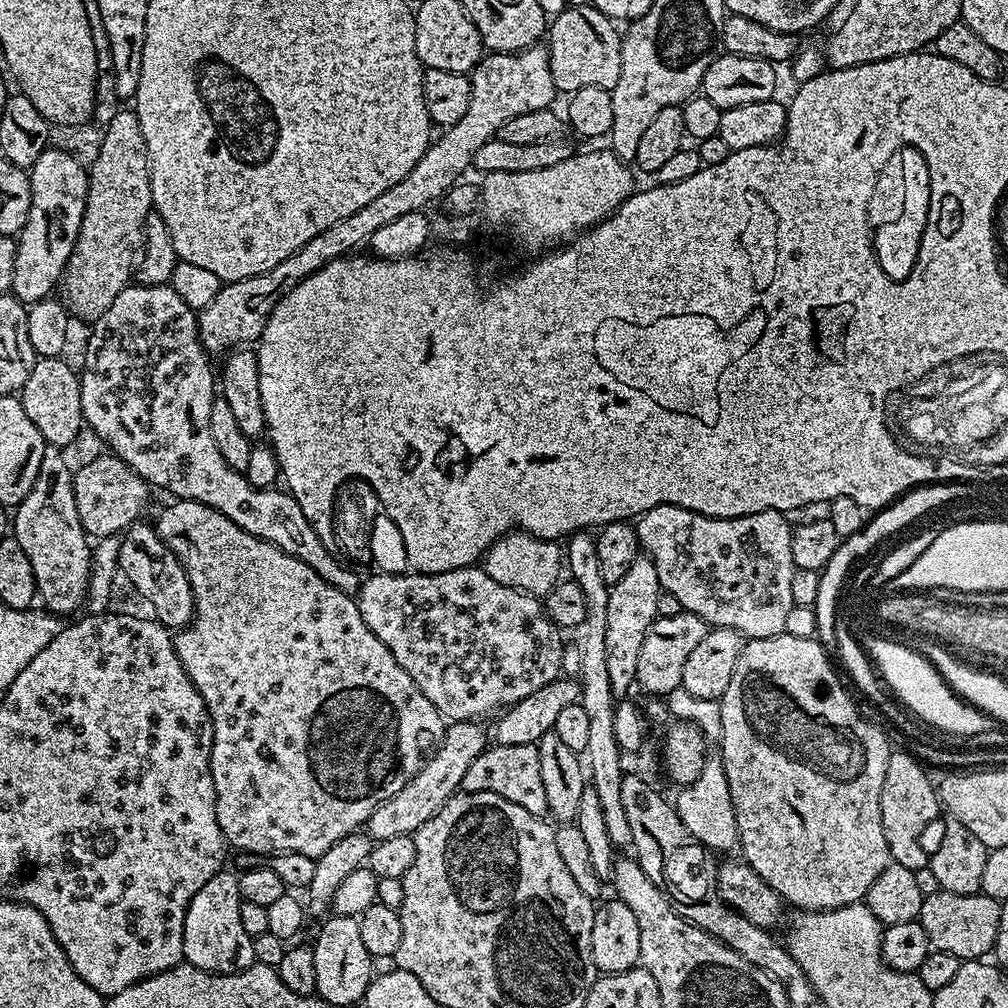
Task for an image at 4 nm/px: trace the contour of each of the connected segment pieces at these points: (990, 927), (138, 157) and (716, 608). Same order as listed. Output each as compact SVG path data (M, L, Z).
M938 891L924 898L918 917L929 945L937 952L954 954L961 962L980 960L993 951L998 938L1001 901L983 894L954 894Z
M119 110L105 126L99 145L95 149L96 161L90 164L88 173L88 197L86 210L82 214L80 236L76 239L76 248L68 259L68 268L62 277L62 303L73 317L87 322L95 322L110 310L114 298L129 287L134 276L138 257L144 246L144 223L149 212L153 211L150 170L148 169L148 151L146 138L142 138L142 126L138 126L135 111Z
M663 504L640 515L634 527L641 549L654 562L654 570L658 570L661 589L674 594L683 611L698 614L711 627L738 630L748 640L761 640L785 635L786 618L793 606L797 566L790 551L793 525L788 520L785 513L771 510L723 520Z

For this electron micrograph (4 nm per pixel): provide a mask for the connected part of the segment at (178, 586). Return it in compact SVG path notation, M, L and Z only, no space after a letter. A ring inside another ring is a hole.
M137 522L120 536L118 552L118 572L132 583L132 588L146 600L155 619L169 630L187 627L195 612L192 587L180 559L166 546L166 542L157 534L151 523Z

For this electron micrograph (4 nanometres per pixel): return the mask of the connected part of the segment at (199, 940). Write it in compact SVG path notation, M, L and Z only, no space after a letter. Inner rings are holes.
M221 870L204 883L202 890L190 898L182 930L184 960L198 970L217 972L219 976L238 974L256 963L252 936L242 926L240 877L234 871Z

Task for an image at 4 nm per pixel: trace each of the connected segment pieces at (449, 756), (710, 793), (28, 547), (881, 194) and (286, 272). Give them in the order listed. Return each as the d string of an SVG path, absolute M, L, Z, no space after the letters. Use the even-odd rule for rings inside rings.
M457 720L445 727L443 742L425 759L414 778L370 814L366 831L373 841L395 838L398 834L413 835L450 797L461 791L460 783L466 770L470 770L470 762L490 744L489 733L488 736L484 733L482 725L474 720Z
M709 751L697 780L688 787L681 787L676 793L678 793L674 796L676 813L682 818L686 830L690 830L690 834L694 834L694 838L698 838L700 844L717 853L728 852L739 845L740 835L736 829L736 815L732 809L730 786L726 782L724 763L719 751Z
M45 447L42 463L38 465L38 478L34 482L34 486L30 486L30 494L26 494L26 498L22 498L22 502L15 505L14 511L11 513L10 532L15 536L18 546L22 546L26 558L30 558L30 567L34 569L34 582L39 603L44 603L41 605L47 611L61 618L68 618L79 613L80 607L85 607L88 598L88 583L92 577L93 545L78 518L78 506L74 502L74 486L72 485L74 468L73 465L68 465L68 460L64 456L67 456L65 449Z
M901 142L884 156L884 164L876 168L876 176L872 176L872 192L868 192L868 200L860 204L860 216L864 216L864 228L868 228L868 252L872 252L872 264L880 271L882 282L898 286L901 282L899 274L907 274L914 270L914 264L920 264L918 250L922 246L922 234L928 221L928 205L923 199L908 200L899 204L892 192L884 192L884 188L896 188L900 180L896 175L900 167L908 171L904 184L908 188L917 188L920 194L927 193L930 174L926 166L924 148L920 144Z
M544 46L523 48L520 52L488 52L481 55L470 73L470 79L472 89L466 114L462 114L456 124L447 125L442 138L429 143L414 170L410 170L410 174L406 174L406 178L402 178L398 186L390 186L390 190L378 194L374 202L362 206L362 210L354 210L350 218L342 218L342 222L326 226L322 234L314 234L314 238L310 238L306 246L290 254L290 258L278 262L274 270L266 270L250 278L227 281L214 294L213 301L198 312L200 343L205 352L227 354L259 340L274 306L285 292L298 286L298 282L302 282L330 261L355 253L359 244L367 245L371 235L379 227L394 222L404 214L423 212L428 208L427 204L432 204L435 200L436 203L443 201L447 193L461 183L463 172L472 168L472 159L482 142L493 139L499 128L510 118L543 108L551 109L554 104L552 99L557 99L558 96L554 74L550 74L548 49Z

